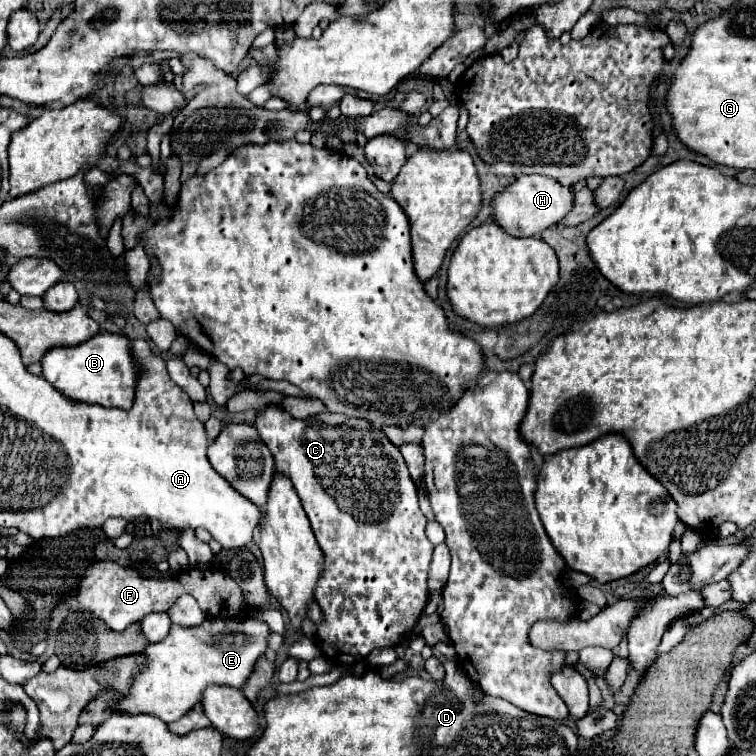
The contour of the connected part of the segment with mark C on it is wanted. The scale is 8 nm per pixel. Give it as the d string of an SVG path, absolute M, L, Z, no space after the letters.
M269 405L265 411L261 411L257 415L255 427L261 435L261 439L265 441L265 445L271 449L273 457L275 457L275 465L277 469L287 475L293 485L297 485L297 493L299 499L303 503L303 509L311 521L313 533L317 537L317 543L325 555L325 563L323 563L323 573L319 577L319 583L315 587L315 601L321 607L323 613L323 621L317 625L317 637L319 637L319 651L331 659L331 645L335 647L333 651L333 659L339 663L339 659L351 659L351 661L359 661L365 659L373 649L383 649L383 647L395 647L399 643L403 643L405 635L409 635L415 627L415 623L419 621L419 615L423 613L425 601L427 601L427 573L429 573L429 563L431 563L431 555L433 555L433 543L429 543L427 535L425 535L425 525L427 519L419 509L419 501L417 501L417 489L415 483L409 475L409 469L401 457L401 451L385 437L385 433L381 429L371 427L369 421L365 419L353 419L353 417L343 417L331 411L323 411L315 417L307 417L307 419L295 419L291 417L287 411Z

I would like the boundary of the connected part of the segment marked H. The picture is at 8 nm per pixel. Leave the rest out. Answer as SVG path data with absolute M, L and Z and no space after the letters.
M523 175L513 185L493 197L493 219L513 237L533 237L547 227L557 225L573 207L573 193L555 179L541 175Z

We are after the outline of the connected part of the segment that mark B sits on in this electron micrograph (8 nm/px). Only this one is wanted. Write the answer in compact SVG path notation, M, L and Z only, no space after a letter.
M97 333L89 341L71 347L53 347L41 359L41 377L49 381L59 393L75 403L91 403L103 407L131 409L135 397L135 381L139 377L137 365L129 351L129 339L119 333Z

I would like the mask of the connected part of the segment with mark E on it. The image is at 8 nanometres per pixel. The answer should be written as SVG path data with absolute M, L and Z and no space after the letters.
M217 617L217 619L207 619L207 623L201 625L201 627L171 625L165 641L151 643L145 649L145 665L143 665L141 673L133 675L131 689L129 689L127 695L115 695L113 697L115 699L113 709L117 713L129 713L129 715L137 715L137 713L153 715L153 717L159 717L165 723L177 721L195 703L199 703L201 693L207 685L217 683L217 685L227 685L227 687L241 689L245 679L251 675L251 671L255 667L255 661L267 649L267 633L269 633L269 627L265 623L259 623L259 621L253 621L253 619L247 619L245 623L237 623L233 619Z

